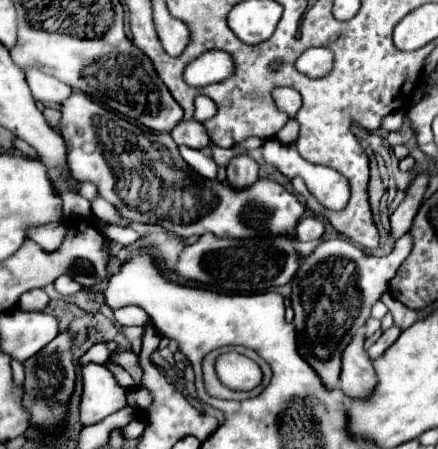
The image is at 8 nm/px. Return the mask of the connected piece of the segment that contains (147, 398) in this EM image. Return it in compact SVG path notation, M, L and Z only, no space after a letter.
M145 388L132 390L127 394L127 404L134 409L145 410L152 403L152 396Z

